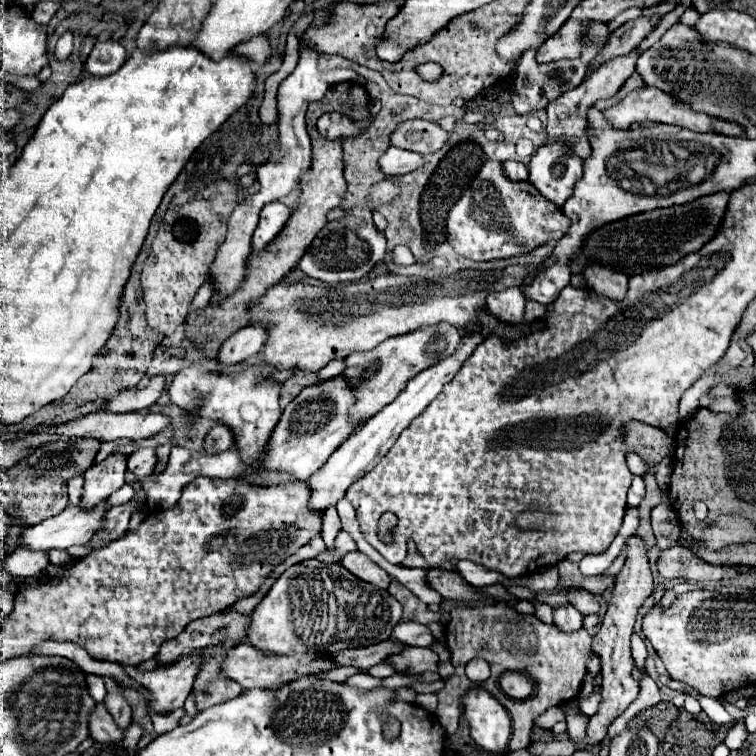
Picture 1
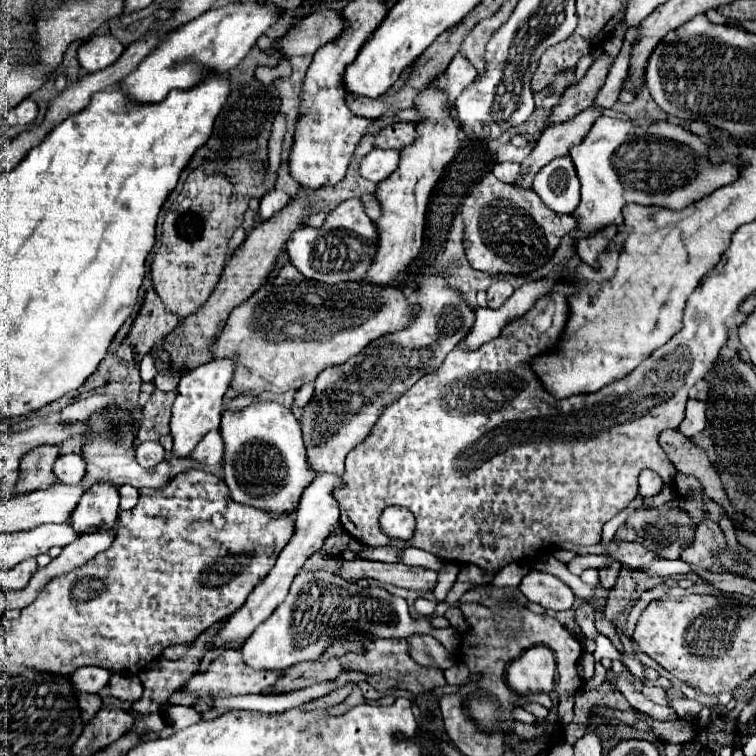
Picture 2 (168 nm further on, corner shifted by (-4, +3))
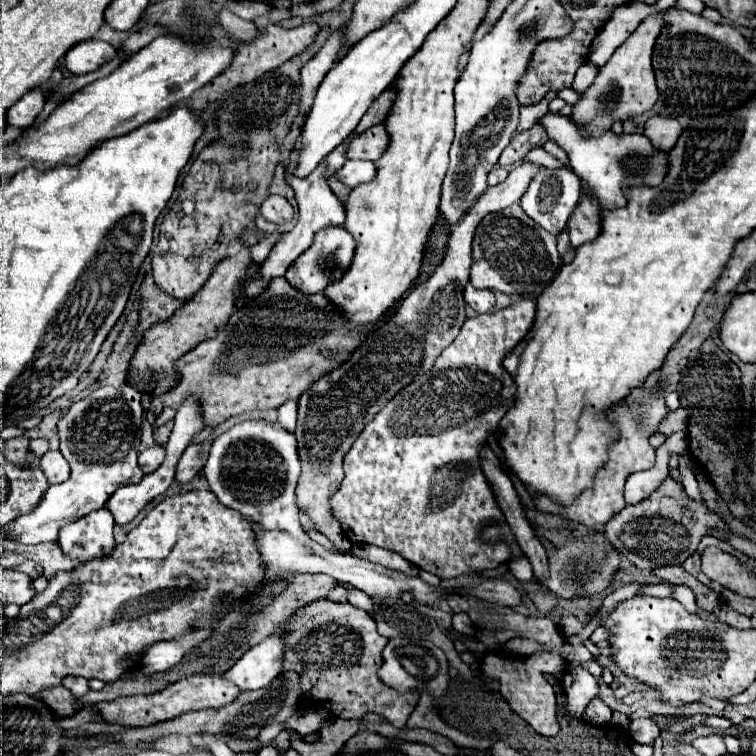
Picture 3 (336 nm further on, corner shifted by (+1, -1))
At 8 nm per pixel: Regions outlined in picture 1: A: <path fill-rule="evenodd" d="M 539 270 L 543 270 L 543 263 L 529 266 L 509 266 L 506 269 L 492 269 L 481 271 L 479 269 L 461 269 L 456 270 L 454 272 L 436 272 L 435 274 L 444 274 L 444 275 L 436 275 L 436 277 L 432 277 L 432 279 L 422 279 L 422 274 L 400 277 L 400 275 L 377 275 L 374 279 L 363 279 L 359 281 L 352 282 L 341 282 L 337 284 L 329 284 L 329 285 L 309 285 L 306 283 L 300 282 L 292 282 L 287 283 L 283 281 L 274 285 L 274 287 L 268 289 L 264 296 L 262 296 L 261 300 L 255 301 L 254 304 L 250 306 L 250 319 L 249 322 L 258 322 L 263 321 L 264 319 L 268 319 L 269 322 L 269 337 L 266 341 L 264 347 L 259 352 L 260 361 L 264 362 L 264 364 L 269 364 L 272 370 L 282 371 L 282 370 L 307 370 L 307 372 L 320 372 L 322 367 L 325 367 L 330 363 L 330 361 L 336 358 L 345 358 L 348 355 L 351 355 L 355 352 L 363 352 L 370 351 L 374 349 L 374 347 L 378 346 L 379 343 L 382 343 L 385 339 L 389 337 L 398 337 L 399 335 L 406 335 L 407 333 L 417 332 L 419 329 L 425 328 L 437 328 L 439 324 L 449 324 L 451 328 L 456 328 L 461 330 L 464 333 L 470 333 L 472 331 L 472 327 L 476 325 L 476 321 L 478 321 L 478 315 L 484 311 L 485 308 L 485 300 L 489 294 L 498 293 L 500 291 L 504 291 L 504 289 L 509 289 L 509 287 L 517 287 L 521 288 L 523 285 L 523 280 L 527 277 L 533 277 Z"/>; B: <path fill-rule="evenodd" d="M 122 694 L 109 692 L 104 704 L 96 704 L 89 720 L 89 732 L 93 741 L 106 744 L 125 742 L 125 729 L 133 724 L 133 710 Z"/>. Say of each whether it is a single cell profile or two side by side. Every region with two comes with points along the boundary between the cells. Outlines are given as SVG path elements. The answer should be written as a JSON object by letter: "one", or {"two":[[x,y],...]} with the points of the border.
{"A":"one","B":{"two":[[104,704],[113,720],[124,730]]}}

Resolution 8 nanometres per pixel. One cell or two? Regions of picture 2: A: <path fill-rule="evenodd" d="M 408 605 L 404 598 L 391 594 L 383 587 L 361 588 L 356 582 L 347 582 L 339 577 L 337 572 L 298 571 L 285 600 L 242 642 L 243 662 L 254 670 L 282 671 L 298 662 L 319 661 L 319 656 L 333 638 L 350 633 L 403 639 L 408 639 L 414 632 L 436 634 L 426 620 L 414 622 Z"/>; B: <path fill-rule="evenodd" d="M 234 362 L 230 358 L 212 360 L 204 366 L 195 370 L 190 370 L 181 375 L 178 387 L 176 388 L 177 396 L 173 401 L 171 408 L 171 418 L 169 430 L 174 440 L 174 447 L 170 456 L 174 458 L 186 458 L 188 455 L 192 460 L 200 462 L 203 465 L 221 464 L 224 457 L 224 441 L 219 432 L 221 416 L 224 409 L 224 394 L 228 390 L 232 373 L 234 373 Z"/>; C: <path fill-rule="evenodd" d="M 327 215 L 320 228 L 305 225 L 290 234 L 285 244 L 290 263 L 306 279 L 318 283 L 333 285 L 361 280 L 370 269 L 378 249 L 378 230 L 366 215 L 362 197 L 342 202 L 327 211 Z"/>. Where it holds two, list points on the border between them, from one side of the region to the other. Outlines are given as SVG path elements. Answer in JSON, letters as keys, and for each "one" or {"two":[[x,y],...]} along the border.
{"A":"one","B":{"two":[[218,430],[211,429],[191,450],[189,455]]},"C":"one"}

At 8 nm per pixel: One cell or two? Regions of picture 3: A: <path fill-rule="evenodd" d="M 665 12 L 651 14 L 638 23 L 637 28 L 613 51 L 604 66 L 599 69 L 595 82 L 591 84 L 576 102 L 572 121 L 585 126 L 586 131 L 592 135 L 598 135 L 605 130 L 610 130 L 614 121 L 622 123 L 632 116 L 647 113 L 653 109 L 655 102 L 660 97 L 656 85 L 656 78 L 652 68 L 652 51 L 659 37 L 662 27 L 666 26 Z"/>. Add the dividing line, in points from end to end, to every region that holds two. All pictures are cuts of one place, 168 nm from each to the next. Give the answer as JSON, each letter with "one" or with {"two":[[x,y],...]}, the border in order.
{"A":"one"}

